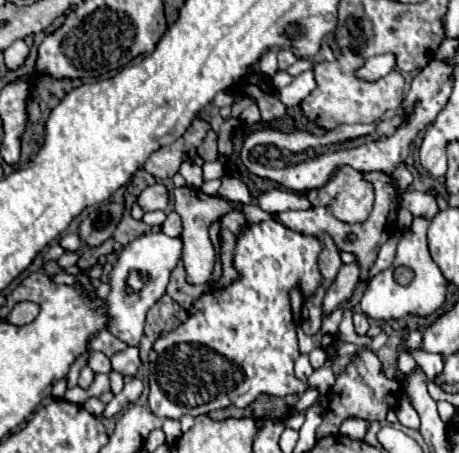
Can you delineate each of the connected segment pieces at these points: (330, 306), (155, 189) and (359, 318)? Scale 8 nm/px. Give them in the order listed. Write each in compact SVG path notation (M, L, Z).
M342 265L336 279L332 281L330 289L324 295L324 315L330 315L342 301L350 299L358 285L358 265Z
M154 183L152 187L144 189L138 197L138 203L144 211L156 211L168 207L168 189L162 183Z
M354 311L354 315L352 315L352 321L354 321L354 329L356 329L356 333L358 335L366 335L366 331L368 331L368 317L364 315L364 313L360 313L360 311Z

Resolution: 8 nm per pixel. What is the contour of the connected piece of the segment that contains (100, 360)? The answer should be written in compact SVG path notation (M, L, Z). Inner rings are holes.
M90 351L90 357L88 357L88 365L94 373L110 373L110 359L100 353L100 351Z

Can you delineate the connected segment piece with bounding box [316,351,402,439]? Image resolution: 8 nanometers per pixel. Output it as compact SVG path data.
M362 351L352 363L346 367L346 371L336 379L332 391L330 391L330 407L324 413L322 425L316 431L316 437L328 437L336 435L338 427L348 417L358 417L366 421L384 421L386 413L398 405L402 397L402 387L398 379L390 379L384 375L380 359L372 351Z

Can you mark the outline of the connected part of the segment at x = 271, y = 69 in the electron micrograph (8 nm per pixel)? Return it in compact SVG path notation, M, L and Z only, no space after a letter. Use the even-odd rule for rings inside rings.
M268 51L260 57L258 67L264 75L274 75L278 71L278 61L276 61L276 51Z

